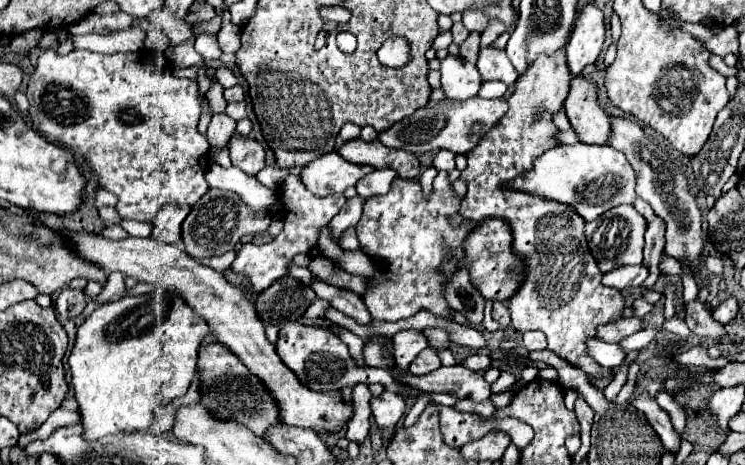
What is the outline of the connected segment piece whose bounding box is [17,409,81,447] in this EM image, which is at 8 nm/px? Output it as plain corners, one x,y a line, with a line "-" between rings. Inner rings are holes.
57,409
39,429
35,431
29,431
25,435
19,435
17,439
17,445
19,447
25,447
29,445
31,441
37,441
37,439
47,439
57,427
67,427
67,425
77,425
81,421
81,417
77,415
77,411
65,411
65,409

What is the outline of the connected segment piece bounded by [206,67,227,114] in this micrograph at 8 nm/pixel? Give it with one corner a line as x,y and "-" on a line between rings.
213,67
207,69
207,75
209,75
209,81
211,81
211,89
207,92
206,97
208,98
211,111
213,114
223,113
227,106
227,102
223,97
223,91
225,89
217,81
217,75
215,75
215,69

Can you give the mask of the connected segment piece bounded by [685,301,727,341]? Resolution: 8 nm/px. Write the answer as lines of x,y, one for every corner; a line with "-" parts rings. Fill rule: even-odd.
701,301
687,303
685,323
693,333
703,335
703,337
711,337
715,341
719,341
719,339
723,339
727,335
725,327
711,317
711,313
701,305

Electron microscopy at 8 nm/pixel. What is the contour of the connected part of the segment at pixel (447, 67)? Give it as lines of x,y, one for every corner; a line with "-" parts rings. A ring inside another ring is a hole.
447,55
441,61
441,89
449,101
475,97
481,87
481,75
475,65
459,55

